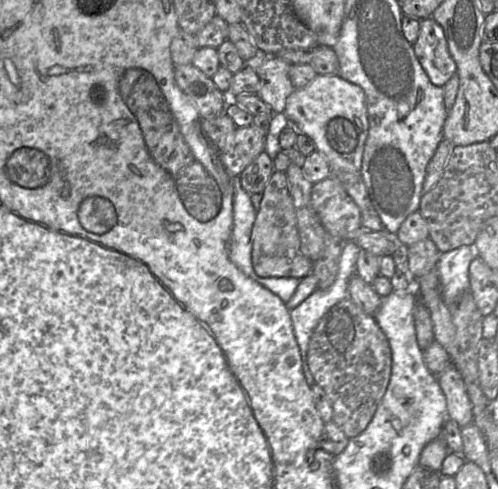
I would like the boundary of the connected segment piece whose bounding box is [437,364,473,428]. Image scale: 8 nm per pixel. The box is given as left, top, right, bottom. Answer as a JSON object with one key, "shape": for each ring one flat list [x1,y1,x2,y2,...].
{"shape":[[450,364,437,379,446,397,448,419,455,421,461,428,472,423,472,404,459,370]]}

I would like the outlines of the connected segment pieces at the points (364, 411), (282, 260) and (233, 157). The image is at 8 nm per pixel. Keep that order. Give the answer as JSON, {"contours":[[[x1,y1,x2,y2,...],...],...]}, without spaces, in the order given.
{"contours":[[[346,298,332,306,314,329,307,351,307,364,315,380,327,395,333,409,332,421,351,439,361,434,373,419,391,377,392,353,386,335,374,316,363,312]],[[274,170,262,192,260,209,256,213,251,234,251,261,260,277,305,278,312,273,314,262,305,257,300,249,297,219,284,172]],[[254,125,237,127,219,151,221,162,231,177,240,173,265,150,265,132]]]}

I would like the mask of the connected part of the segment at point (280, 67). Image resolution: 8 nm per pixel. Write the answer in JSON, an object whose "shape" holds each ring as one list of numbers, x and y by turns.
{"shape":[[260,56,254,67,259,77,259,96,273,113,284,113,288,97,295,87,289,78,291,64,277,56]]}

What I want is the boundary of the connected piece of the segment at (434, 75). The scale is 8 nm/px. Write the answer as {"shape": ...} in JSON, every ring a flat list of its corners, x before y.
{"shape":[[431,17,420,22,420,31,413,44,414,52,430,81,435,86,443,87,456,73,456,63,449,53,443,28]]}

